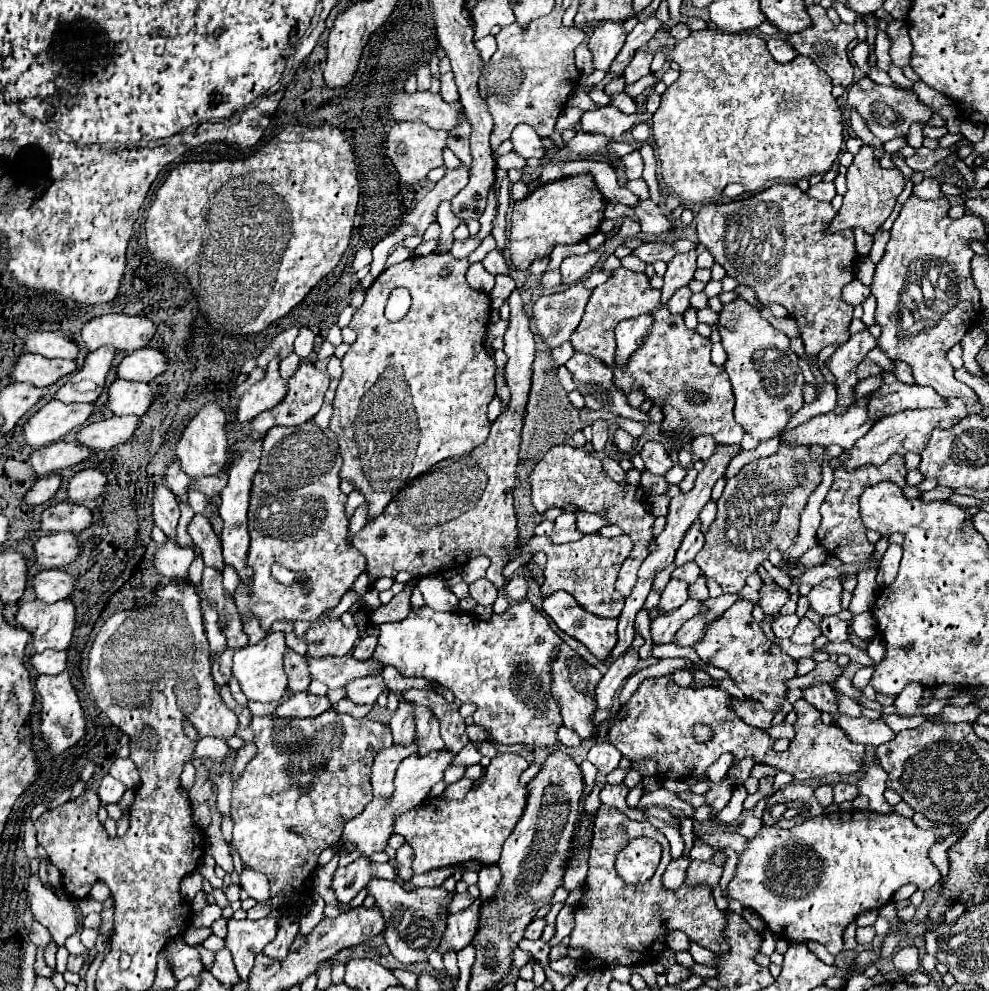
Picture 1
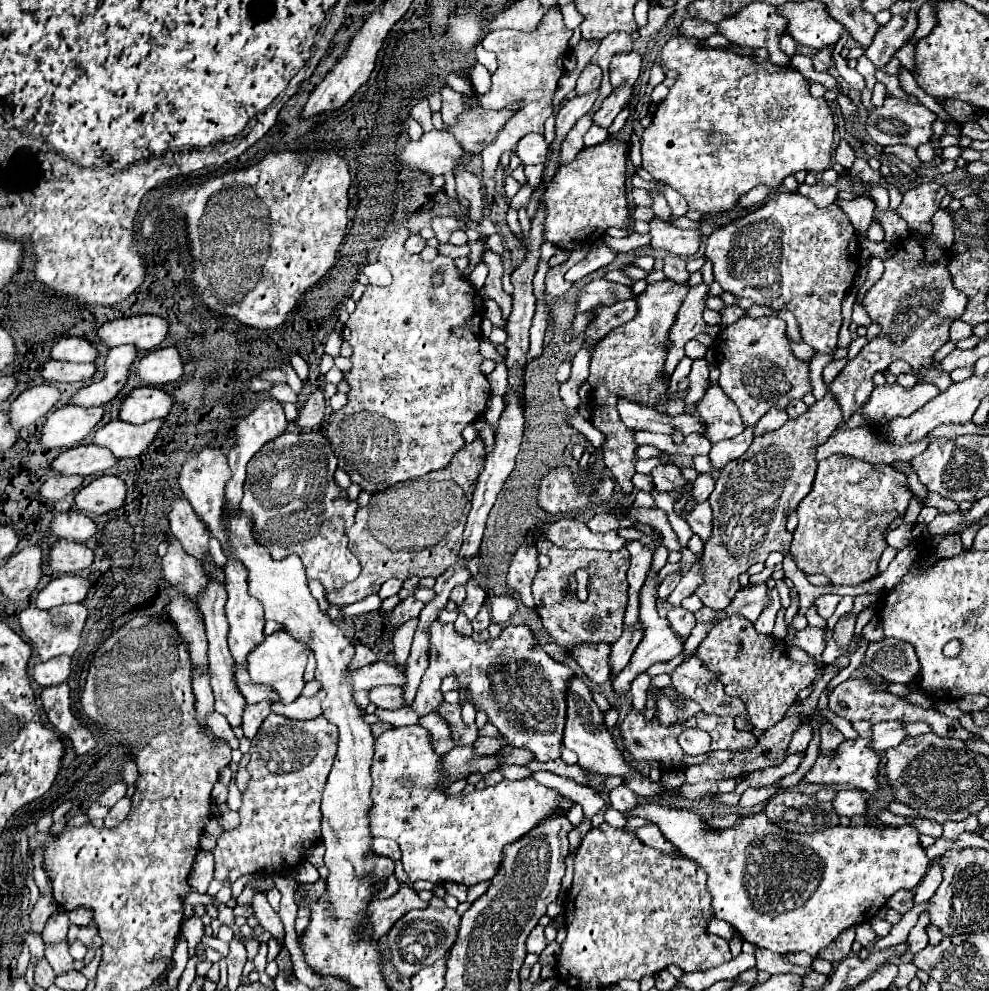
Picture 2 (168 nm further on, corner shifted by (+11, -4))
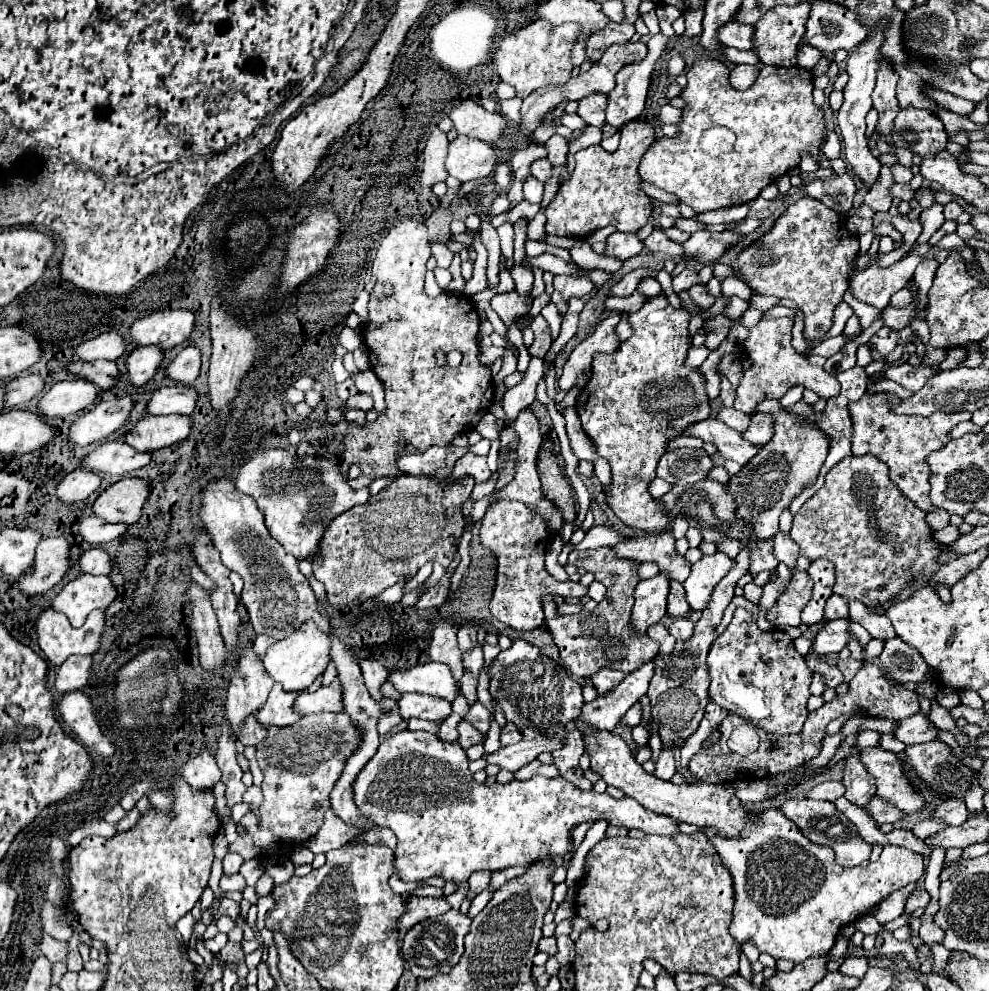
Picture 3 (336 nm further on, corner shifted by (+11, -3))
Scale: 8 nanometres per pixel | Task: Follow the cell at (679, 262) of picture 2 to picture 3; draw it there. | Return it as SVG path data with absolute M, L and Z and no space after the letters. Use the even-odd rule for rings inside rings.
M693 285L691 289L687 289L687 293L689 293L689 297L693 299L693 303L697 303L699 307L703 307L703 309L707 309L707 307L711 307L713 305L713 297L709 297L707 295L707 291L705 291L705 287L703 285Z

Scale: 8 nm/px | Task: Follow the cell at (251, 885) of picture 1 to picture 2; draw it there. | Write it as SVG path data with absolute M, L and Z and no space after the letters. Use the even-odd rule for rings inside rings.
M255 894L255 900L253 900L253 910L255 910L255 916L259 920L259 924L263 926L263 930L267 930L277 942L281 942L283 946L283 938L285 938L285 930L283 930L283 924L281 924L281 918L279 914L269 906L265 894Z

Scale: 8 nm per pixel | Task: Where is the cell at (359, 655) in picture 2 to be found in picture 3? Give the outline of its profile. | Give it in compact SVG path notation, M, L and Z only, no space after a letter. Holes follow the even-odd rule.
M367 657L367 659L361 659L361 671L363 671L365 685L367 685L369 693L371 693L371 697L373 697L375 701L379 701L379 699L381 699L381 695L379 695L379 685L385 683L385 677L387 677L385 665L383 665L381 661L377 661L377 659L369 659L369 657Z

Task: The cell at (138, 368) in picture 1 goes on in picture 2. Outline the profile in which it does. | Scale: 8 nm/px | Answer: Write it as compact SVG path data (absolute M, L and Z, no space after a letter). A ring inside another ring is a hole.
M175 346L159 348L143 356L137 364L137 374L141 380L163 386L171 382L179 382L183 378L183 360Z

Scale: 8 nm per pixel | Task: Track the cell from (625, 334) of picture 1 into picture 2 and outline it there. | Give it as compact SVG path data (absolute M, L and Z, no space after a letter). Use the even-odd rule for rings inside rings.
M663 280L655 284L647 284L647 290L637 298L637 314L633 320L629 320L623 326L617 326L611 330L597 346L591 358L591 372L589 372L589 408L591 412L591 424L605 436L603 448L603 462L611 470L613 480L621 486L621 492L629 496L635 486L631 482L635 474L635 462L637 462L637 448L639 444L633 440L635 430L627 428L617 412L617 400L627 398L631 402L651 406L655 408L661 404L661 398L665 396L669 388L669 380L661 380L663 366L667 360L667 336L671 326L675 324L677 312L687 296L689 286L679 286L673 280Z

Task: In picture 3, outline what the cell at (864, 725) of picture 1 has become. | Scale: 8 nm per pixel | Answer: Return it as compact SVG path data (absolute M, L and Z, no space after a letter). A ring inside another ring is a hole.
M915 713L913 717L907 717L903 721L899 721L895 725L895 731L893 735L905 743L905 745L913 745L913 743L925 743L925 741L931 741L937 737L935 733L935 727L929 725L927 717L921 715L921 713Z

